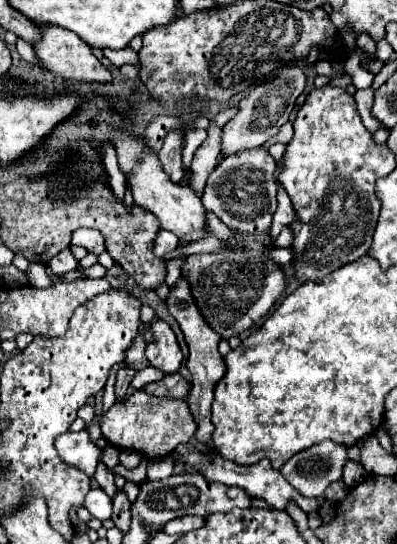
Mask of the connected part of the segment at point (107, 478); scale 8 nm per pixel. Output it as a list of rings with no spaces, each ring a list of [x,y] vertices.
[[[100,457],[100,463],[96,467],[96,473],[94,473],[94,479],[98,481],[98,485],[112,497],[114,491],[116,491],[116,485],[114,485],[114,473],[102,463],[102,457]]]

